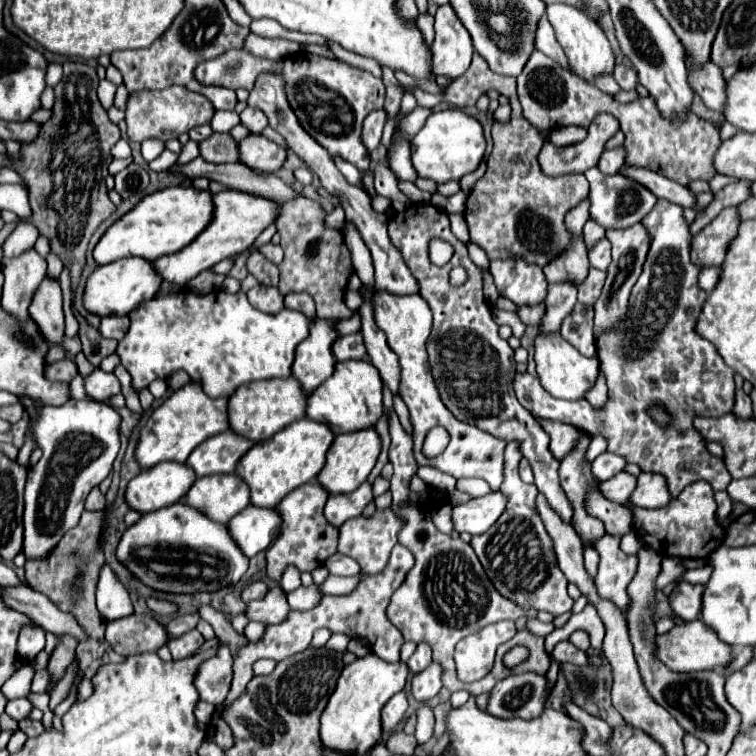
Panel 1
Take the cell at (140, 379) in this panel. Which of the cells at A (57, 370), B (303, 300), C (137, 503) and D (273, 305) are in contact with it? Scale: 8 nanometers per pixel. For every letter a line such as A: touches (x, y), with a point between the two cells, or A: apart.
A: apart
B: touches (298, 311)
C: apart
D: touches (260, 310)

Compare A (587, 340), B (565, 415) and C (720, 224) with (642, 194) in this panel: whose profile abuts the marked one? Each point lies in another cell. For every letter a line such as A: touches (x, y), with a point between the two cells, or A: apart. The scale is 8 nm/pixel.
A: apart
B: touches (651, 210)
C: apart

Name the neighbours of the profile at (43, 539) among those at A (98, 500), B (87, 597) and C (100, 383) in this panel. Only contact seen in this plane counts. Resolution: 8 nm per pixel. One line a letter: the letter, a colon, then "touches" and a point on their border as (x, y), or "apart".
A: touches (86, 496)
B: touches (59, 540)
C: touches (98, 401)

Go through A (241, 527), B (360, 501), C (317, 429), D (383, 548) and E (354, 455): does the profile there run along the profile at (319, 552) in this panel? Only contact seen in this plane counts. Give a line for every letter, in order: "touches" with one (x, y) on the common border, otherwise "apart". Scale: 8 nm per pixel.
A: touches (278, 529)
B: touches (324, 515)
C: touches (294, 488)
D: touches (337, 539)
E: touches (322, 487)

